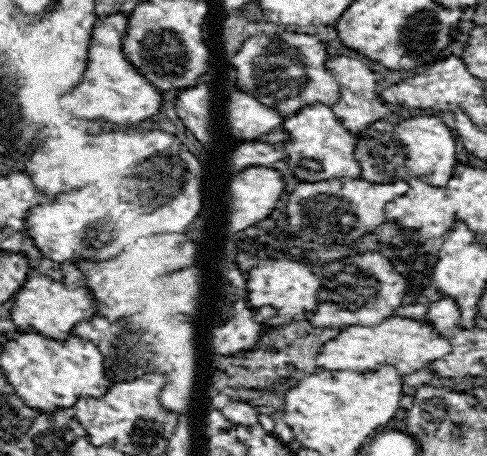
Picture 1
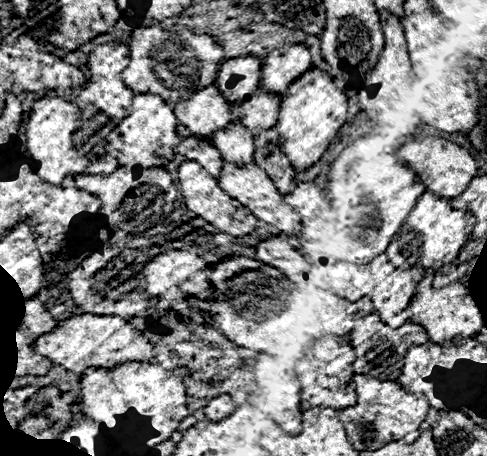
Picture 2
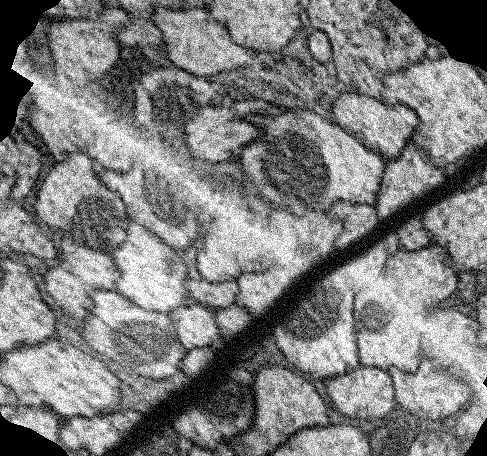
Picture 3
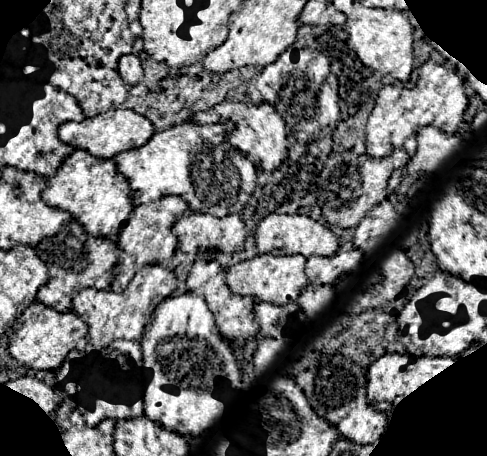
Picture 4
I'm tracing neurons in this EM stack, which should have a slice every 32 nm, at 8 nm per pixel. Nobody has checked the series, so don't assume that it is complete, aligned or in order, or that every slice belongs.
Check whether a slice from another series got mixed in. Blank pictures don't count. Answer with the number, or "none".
none

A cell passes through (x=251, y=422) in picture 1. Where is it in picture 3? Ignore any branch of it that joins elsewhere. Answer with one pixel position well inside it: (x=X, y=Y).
(x=318, y=46)

